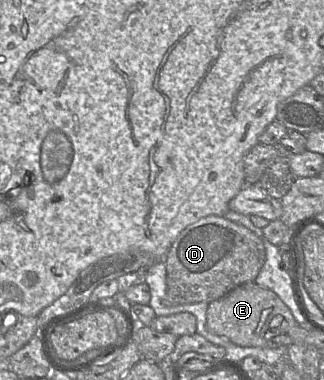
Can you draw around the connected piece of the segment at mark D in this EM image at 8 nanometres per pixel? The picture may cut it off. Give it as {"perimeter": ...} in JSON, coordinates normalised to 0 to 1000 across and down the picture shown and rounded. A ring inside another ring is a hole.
{"perimeter":[[[645,566],[568,600],[512,674],[515,789],[534,803],[648,797],[731,753],[784,742],[821,684],[812,637],[765,600]]]}

